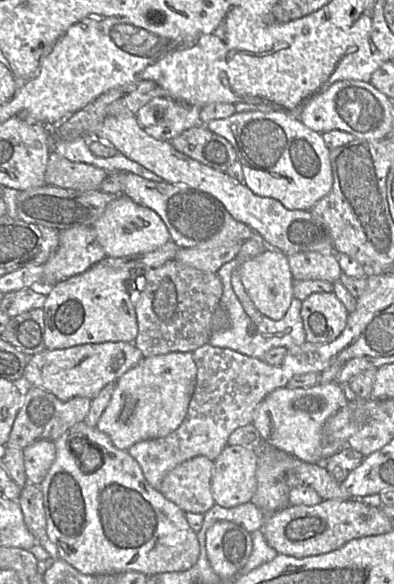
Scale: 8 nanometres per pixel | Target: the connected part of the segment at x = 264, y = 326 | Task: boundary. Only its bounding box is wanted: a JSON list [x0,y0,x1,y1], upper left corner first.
[208,258,306,359]

